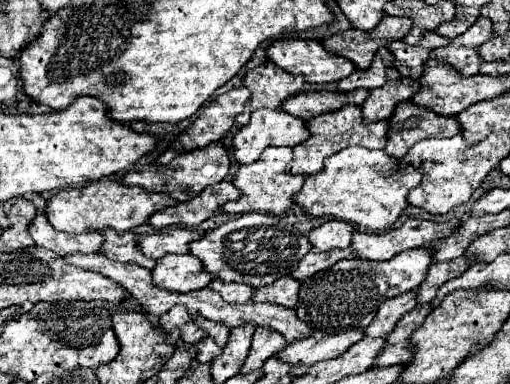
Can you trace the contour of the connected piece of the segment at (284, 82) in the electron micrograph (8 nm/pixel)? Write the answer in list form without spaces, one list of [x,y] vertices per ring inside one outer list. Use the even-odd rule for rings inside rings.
[[[267,61],[265,65],[249,71],[243,79],[243,85],[251,91],[251,111],[261,107],[279,109],[287,97],[303,91],[305,77],[291,77],[287,71]]]

